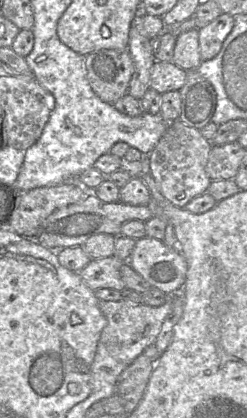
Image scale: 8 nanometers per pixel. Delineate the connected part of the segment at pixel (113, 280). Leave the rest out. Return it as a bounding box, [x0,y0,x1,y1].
[77,255,125,291]

